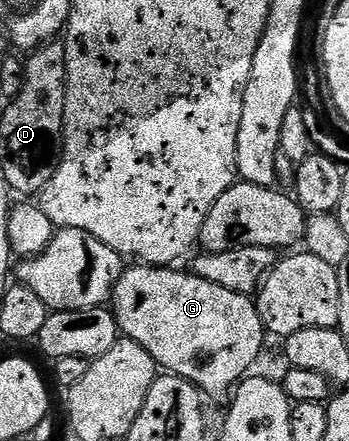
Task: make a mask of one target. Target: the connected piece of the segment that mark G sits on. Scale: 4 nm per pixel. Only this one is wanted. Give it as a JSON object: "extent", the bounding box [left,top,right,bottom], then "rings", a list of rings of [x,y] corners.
{"extent":[113,265,267,403],"rings":[[[126,265],[113,285],[113,319],[124,337],[151,352],[162,371],[186,378],[208,401],[224,403],[256,364],[267,339],[265,325],[250,295],[177,269]]]}

